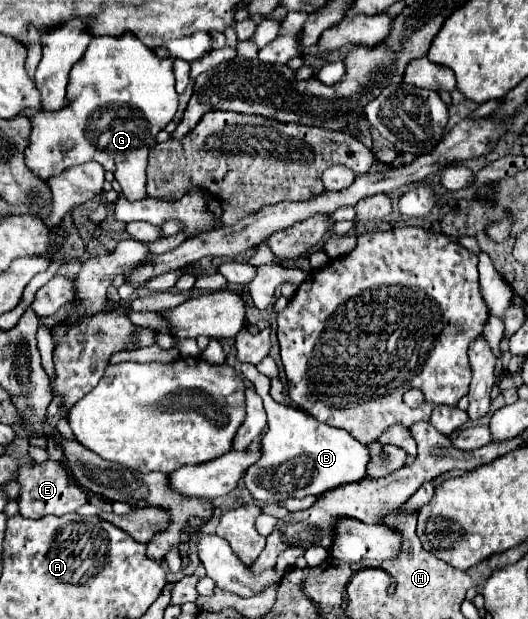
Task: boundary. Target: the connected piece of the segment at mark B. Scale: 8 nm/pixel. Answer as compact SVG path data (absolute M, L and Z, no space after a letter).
M242 364L242 374L252 382L256 392L264 400L266 414L272 416L272 428L268 428L266 436L262 436L260 450L262 458L254 462L244 474L244 484L254 500L260 504L268 502L282 502L290 496L304 498L304 496L320 496L334 486L342 486L348 482L358 482L366 476L368 464L368 450L360 444L352 434L342 428L320 424L318 420L310 418L298 408L286 406L276 402L270 396L270 380L268 376L260 374L254 364Z

